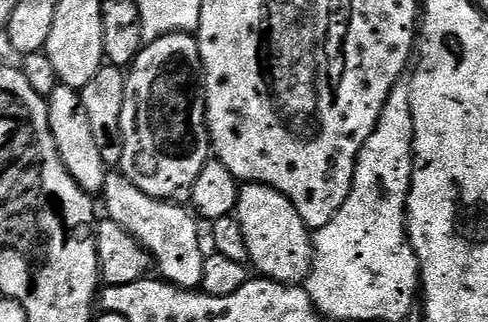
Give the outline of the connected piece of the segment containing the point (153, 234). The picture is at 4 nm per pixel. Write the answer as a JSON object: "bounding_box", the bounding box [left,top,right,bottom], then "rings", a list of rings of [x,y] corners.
{"bounding_box":[100,171,207,290],"rings":[[[121,171],[107,172],[106,182],[100,194],[101,200],[106,204],[105,216],[109,220],[120,223],[120,227],[124,227],[124,231],[128,231],[150,252],[153,268],[156,273],[158,269],[157,276],[161,280],[169,281],[172,285],[179,285],[181,289],[197,290],[201,286],[207,254],[202,253],[202,237],[198,234],[199,218],[185,204],[182,206],[178,205],[182,203],[161,201],[158,197],[144,195],[144,191],[140,191],[140,187],[136,187],[136,183],[129,181]]]}

